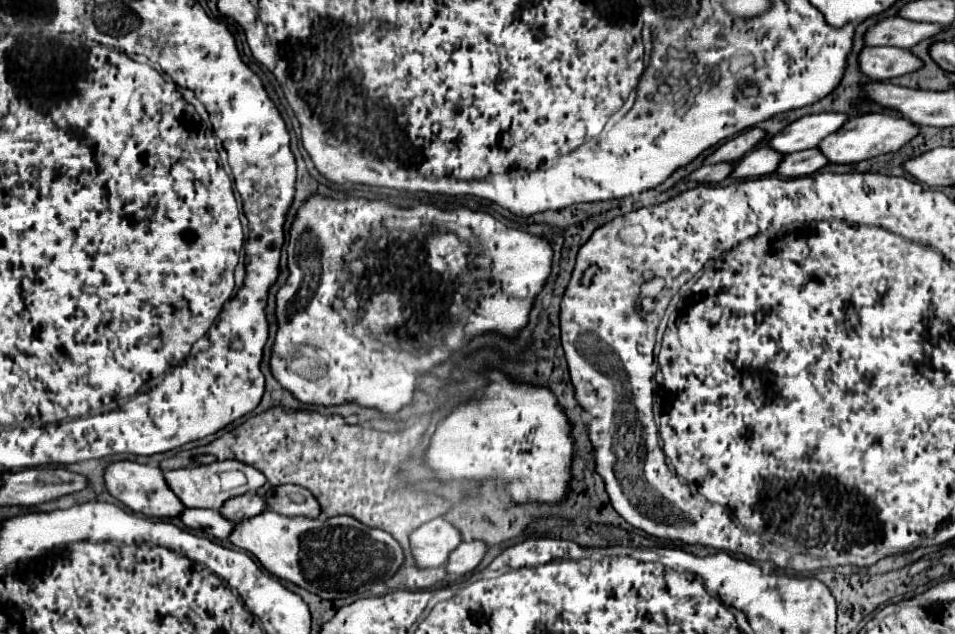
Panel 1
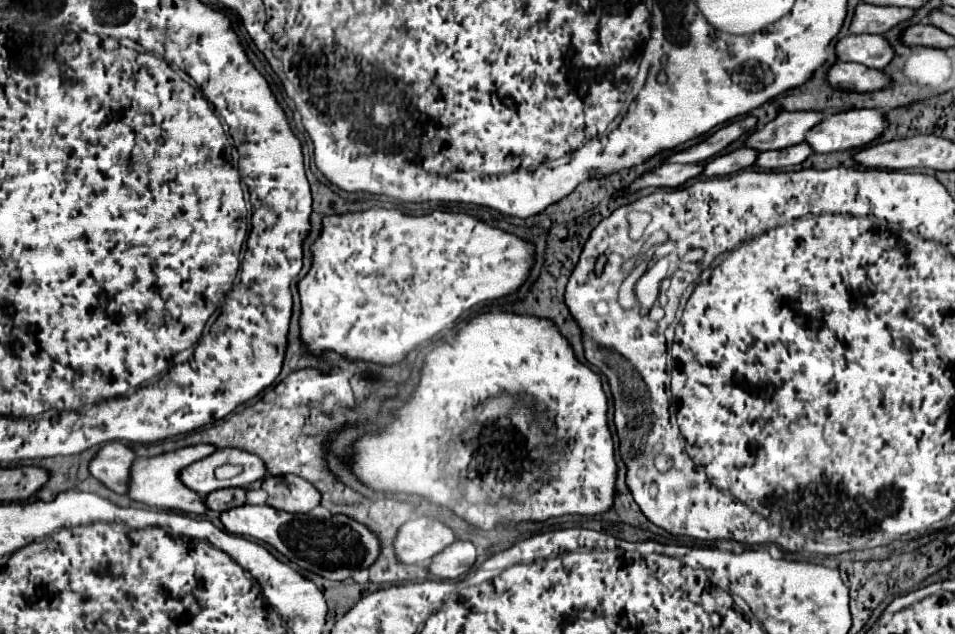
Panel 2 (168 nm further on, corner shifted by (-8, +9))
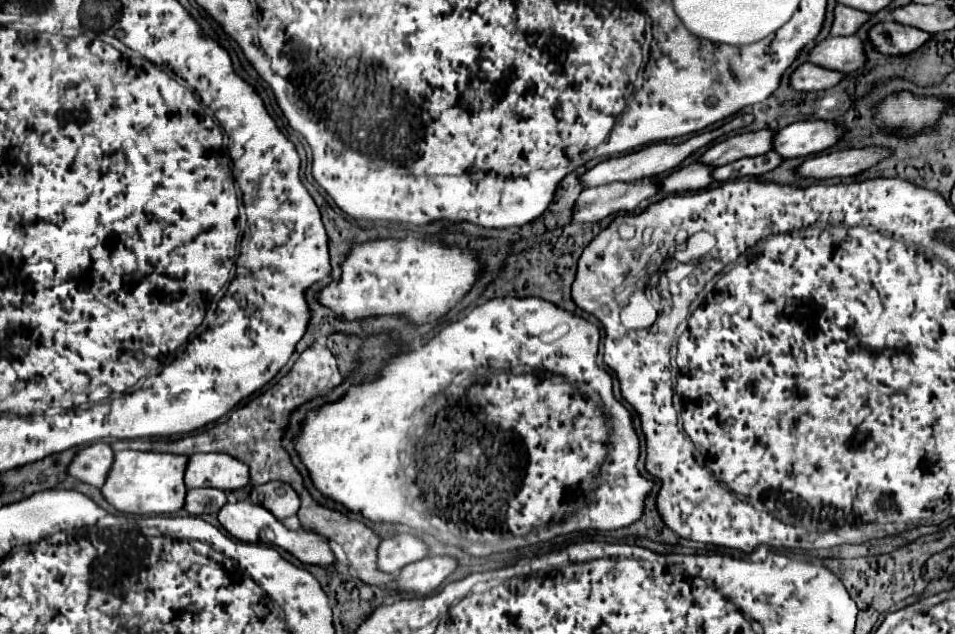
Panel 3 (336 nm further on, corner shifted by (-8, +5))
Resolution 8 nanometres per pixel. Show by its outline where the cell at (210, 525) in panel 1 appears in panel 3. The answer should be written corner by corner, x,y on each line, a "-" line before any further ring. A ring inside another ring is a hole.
139,450
115,452
107,480
101,486
101,494
111,506
127,514
147,516
147,514
177,512
183,508
183,500
187,494
187,488
183,482
185,462
187,462
187,456
181,456
181,454
139,452

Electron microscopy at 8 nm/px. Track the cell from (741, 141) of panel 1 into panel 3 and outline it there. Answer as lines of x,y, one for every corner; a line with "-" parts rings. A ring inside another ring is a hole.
737,114
735,118
731,118
729,122
725,122
723,126
715,128
715,130
709,130
709,132
703,132
703,134
697,134
697,136
691,136
689,140
685,142
679,142
679,144
671,144
671,142
657,142
657,144
649,144
649,146
643,146
641,150
637,152
631,152
631,154
623,154
623,156
617,156
617,158
607,158
603,162
599,162
597,166
589,168
587,172
583,172
579,176
579,182
583,188
595,188
595,186
603,186
603,184
613,184
613,182
635,182
635,180
641,180
641,178
653,178
653,176
663,176
665,172
677,168
689,154
693,154
695,150
707,146
709,142
713,142
715,138
723,136
723,134
729,134
733,130
741,130
745,126
749,126
753,122
753,116
751,114

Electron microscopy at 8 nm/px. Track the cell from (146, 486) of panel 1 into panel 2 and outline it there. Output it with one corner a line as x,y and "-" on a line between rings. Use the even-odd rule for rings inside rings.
123,442
105,444
89,464
91,476
101,480
117,494
129,492
131,466
135,462
135,452

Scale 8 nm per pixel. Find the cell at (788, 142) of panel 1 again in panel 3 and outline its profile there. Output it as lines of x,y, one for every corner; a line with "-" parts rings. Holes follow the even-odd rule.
757,130
757,132
743,132
737,136
731,136
715,146
711,146
699,162
705,166
725,166
739,158
747,156
759,156
771,150
769,142
773,140
773,130

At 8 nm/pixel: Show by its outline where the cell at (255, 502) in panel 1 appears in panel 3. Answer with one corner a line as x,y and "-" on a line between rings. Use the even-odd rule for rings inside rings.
197,488
197,490
187,490
183,510
187,514
193,514
193,516
217,514
225,502
227,502
227,496
223,490

